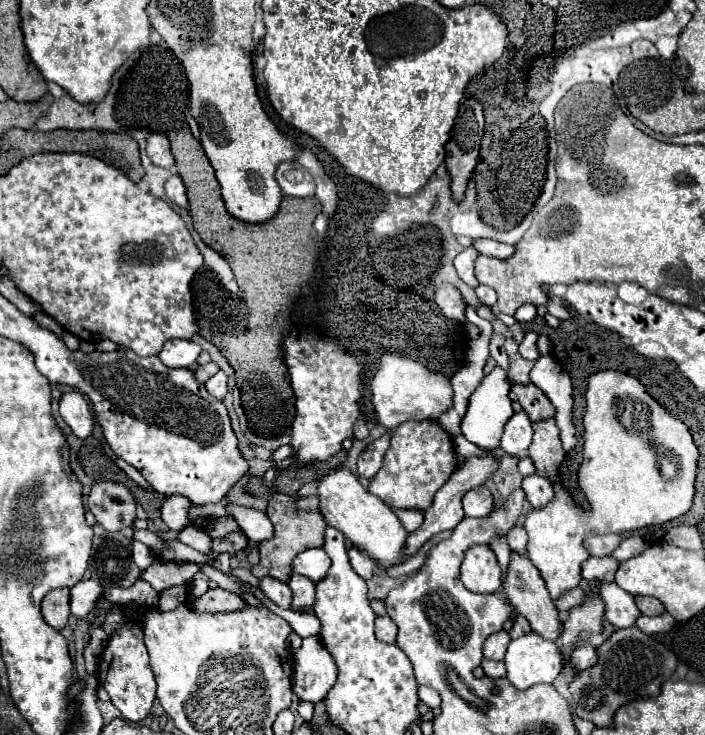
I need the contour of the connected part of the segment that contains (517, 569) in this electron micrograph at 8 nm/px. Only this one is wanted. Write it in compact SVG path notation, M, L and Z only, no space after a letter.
M512 554L512 564L510 564L510 572L506 576L506 592L508 592L508 600L514 606L514 610L524 616L532 630L542 636L544 640L556 642L560 636L560 618L558 618L558 610L544 586L542 576L538 574L538 570L534 568L534 564L528 560L528 556L516 556Z

